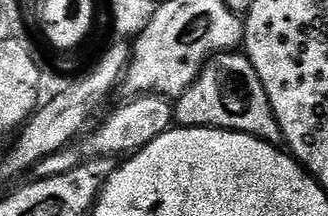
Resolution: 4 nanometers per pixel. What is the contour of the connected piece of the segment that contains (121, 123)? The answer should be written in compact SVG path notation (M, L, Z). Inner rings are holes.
M140 94L126 99L124 106L119 106L91 135L80 137L70 146L65 146L55 154L50 154L45 160L35 165L33 171L36 179L61 176L83 162L93 158L115 158L130 156L135 151L148 146L157 136L161 136L173 126L173 106L168 99L160 98L158 94ZM88 137L88 138L87 138Z

